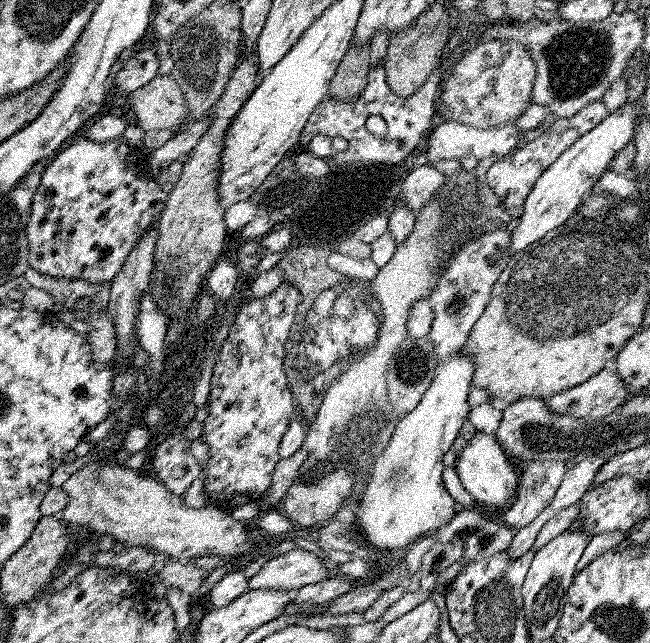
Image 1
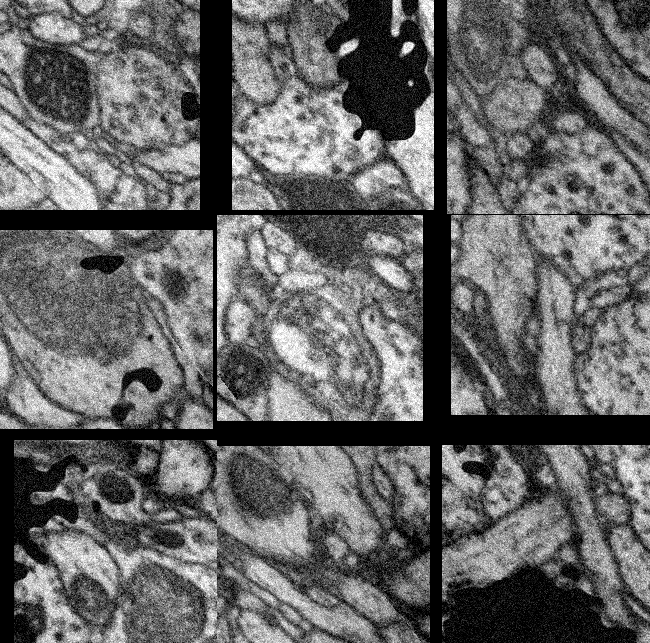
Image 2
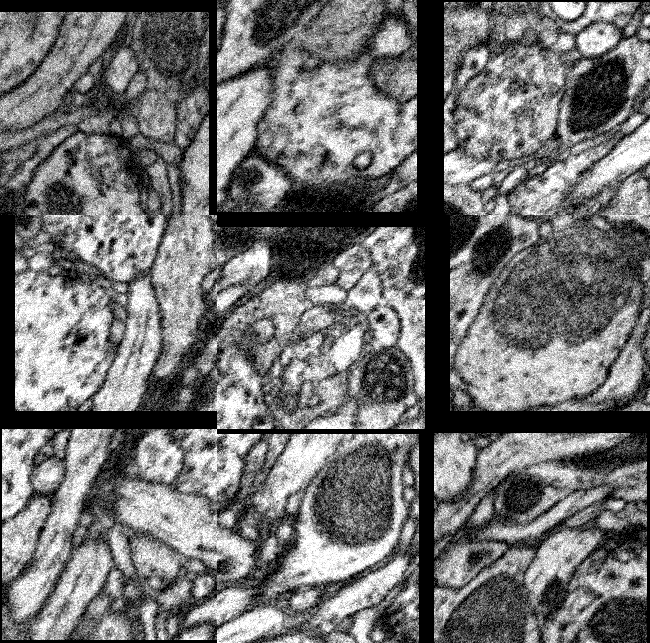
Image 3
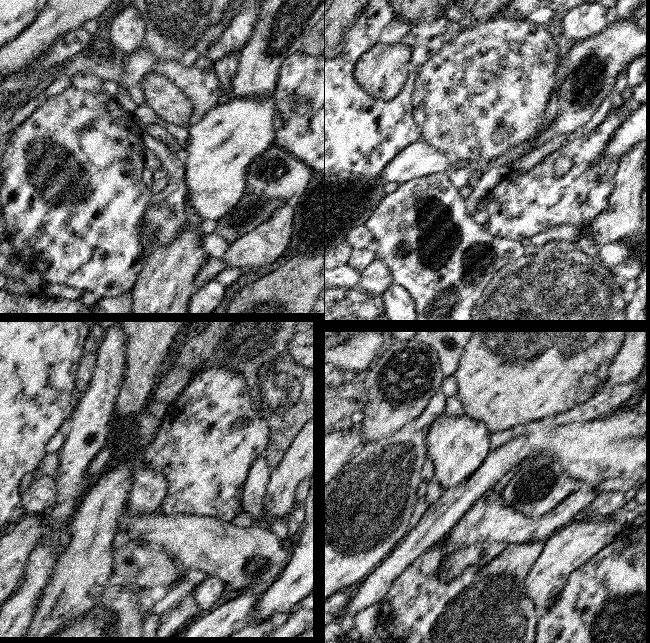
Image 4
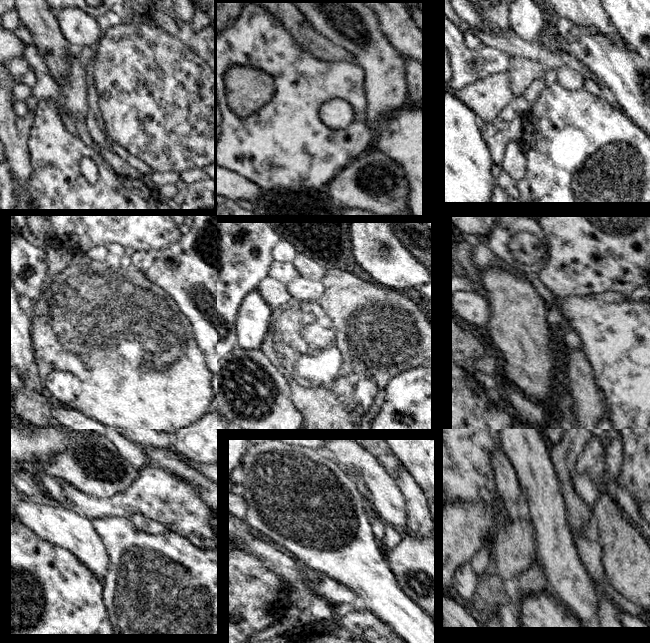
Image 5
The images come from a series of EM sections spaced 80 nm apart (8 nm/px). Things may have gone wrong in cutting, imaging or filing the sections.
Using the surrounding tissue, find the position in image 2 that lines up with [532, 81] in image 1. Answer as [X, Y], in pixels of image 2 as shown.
[102, 98]

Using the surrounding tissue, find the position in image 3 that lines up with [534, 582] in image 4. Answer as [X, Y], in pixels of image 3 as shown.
[537, 578]

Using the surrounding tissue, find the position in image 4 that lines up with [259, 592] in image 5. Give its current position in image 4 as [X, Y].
[395, 603]

